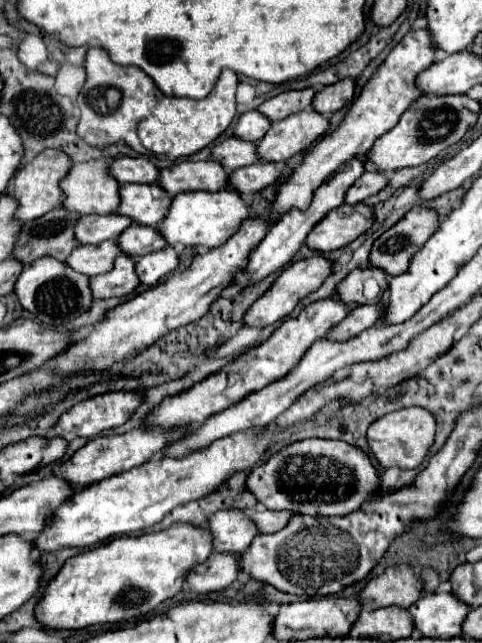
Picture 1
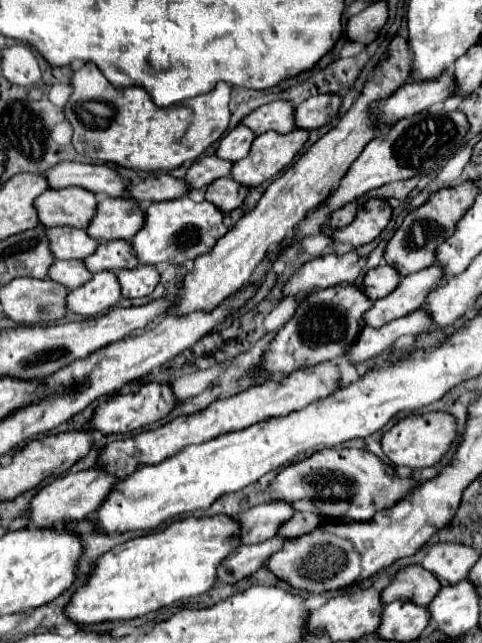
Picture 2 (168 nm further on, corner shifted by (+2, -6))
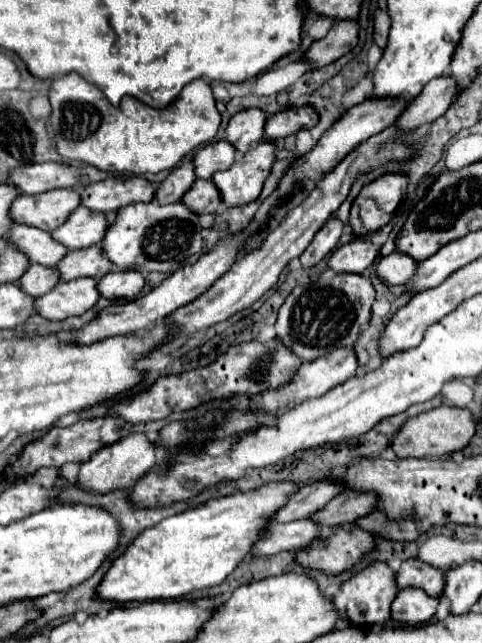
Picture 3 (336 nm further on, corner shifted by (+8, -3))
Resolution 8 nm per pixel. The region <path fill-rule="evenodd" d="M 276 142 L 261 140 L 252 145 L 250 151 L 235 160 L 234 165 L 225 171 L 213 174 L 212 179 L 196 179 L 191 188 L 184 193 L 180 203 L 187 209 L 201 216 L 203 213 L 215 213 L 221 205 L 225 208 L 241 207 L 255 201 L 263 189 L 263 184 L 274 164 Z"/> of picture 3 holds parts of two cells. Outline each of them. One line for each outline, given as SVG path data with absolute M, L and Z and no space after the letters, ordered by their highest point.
M261 140L225 171L213 174L222 206L241 207L255 201L274 164L276 142Z
M196 179L191 188L184 193L180 203L187 209L201 216L203 213L215 213L222 205L218 188L212 183L212 179Z

